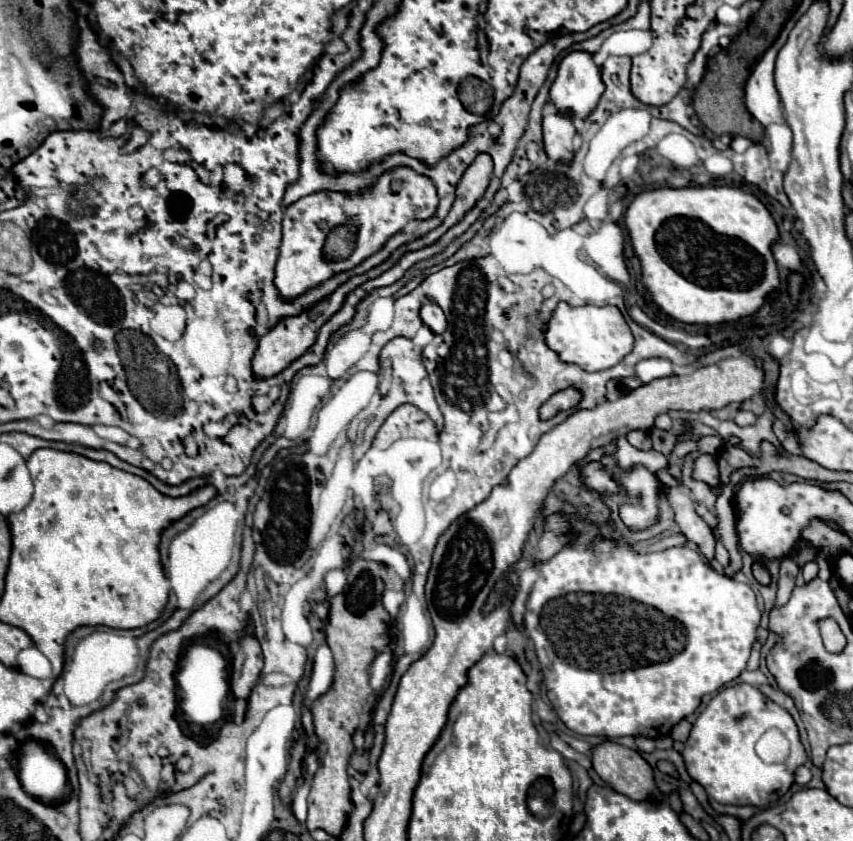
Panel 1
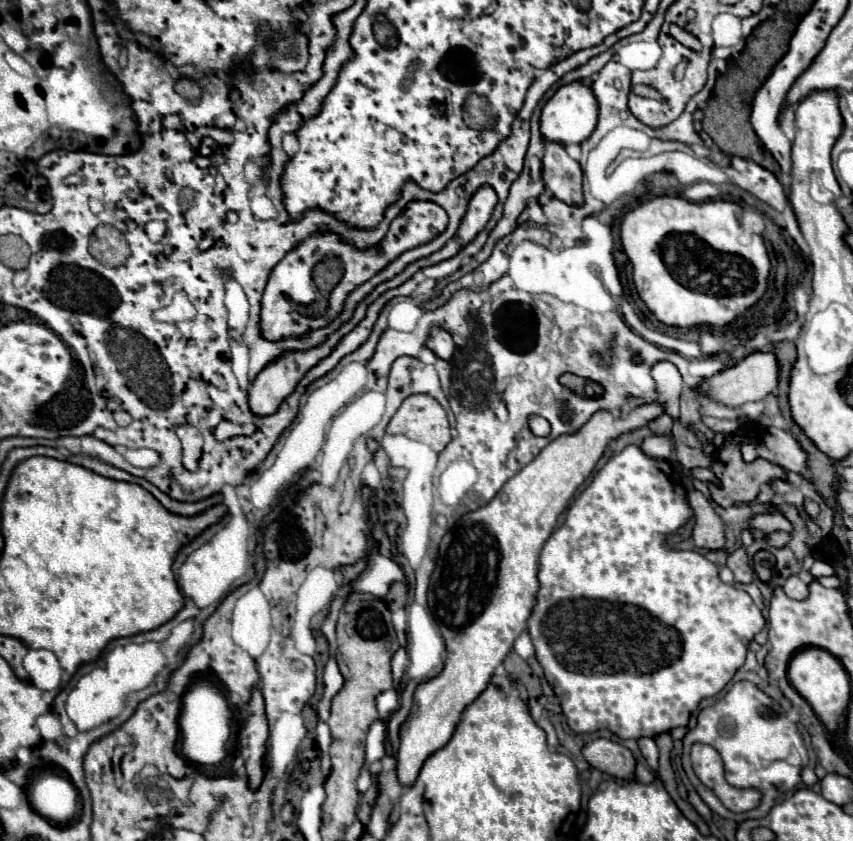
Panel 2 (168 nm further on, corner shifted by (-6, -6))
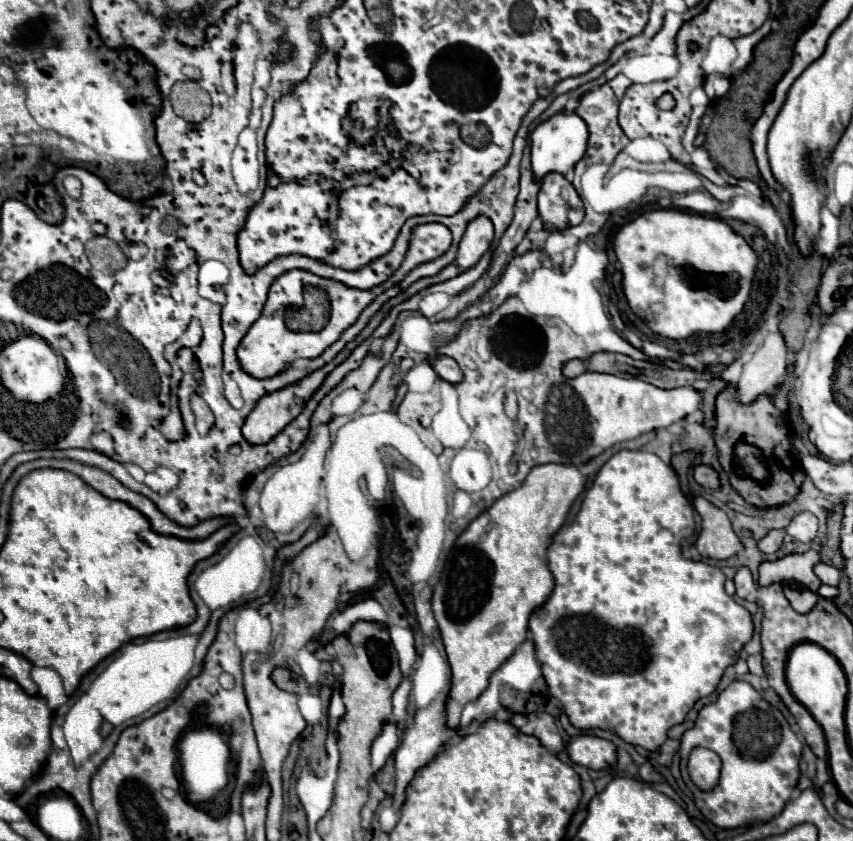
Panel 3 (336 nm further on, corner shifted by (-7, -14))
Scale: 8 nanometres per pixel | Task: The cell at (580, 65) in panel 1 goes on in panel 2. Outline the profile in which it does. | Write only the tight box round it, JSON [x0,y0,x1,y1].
[540,82,598,146]

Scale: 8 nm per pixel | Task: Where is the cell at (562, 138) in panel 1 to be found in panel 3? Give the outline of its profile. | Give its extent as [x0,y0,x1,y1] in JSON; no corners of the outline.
[539,172,585,230]

